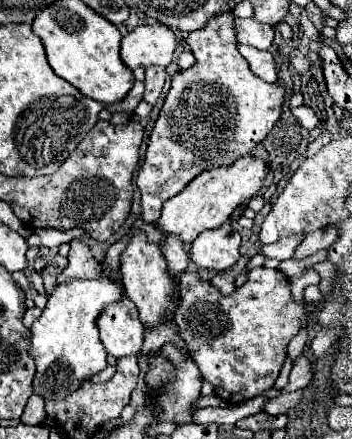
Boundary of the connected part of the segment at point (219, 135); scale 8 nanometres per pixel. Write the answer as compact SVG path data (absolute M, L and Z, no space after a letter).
M213 17L207 23L207 29L191 31L187 37L191 53L195 55L195 65L191 69L179 71L171 79L171 89L167 93L165 105L159 111L159 119L151 131L145 163L139 169L137 185L141 189L141 219L153 223L159 219L161 205L177 195L185 185L189 185L197 175L213 167L233 165L239 157L253 155L255 147L267 137L277 119L281 117L281 105L285 101L285 85L283 81L267 83L261 77L253 75L245 57L237 49L235 33L233 33L233 17Z

